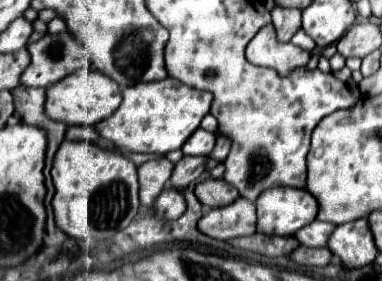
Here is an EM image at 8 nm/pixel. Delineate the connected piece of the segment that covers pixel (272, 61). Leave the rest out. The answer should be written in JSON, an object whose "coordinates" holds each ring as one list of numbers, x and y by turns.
{"coordinates":[[265,25,253,41,247,45,247,59,253,65,271,67,278,71,282,76,289,75,297,67,307,65,311,53,300,47,293,45,291,42,279,43,275,39,275,27]]}

